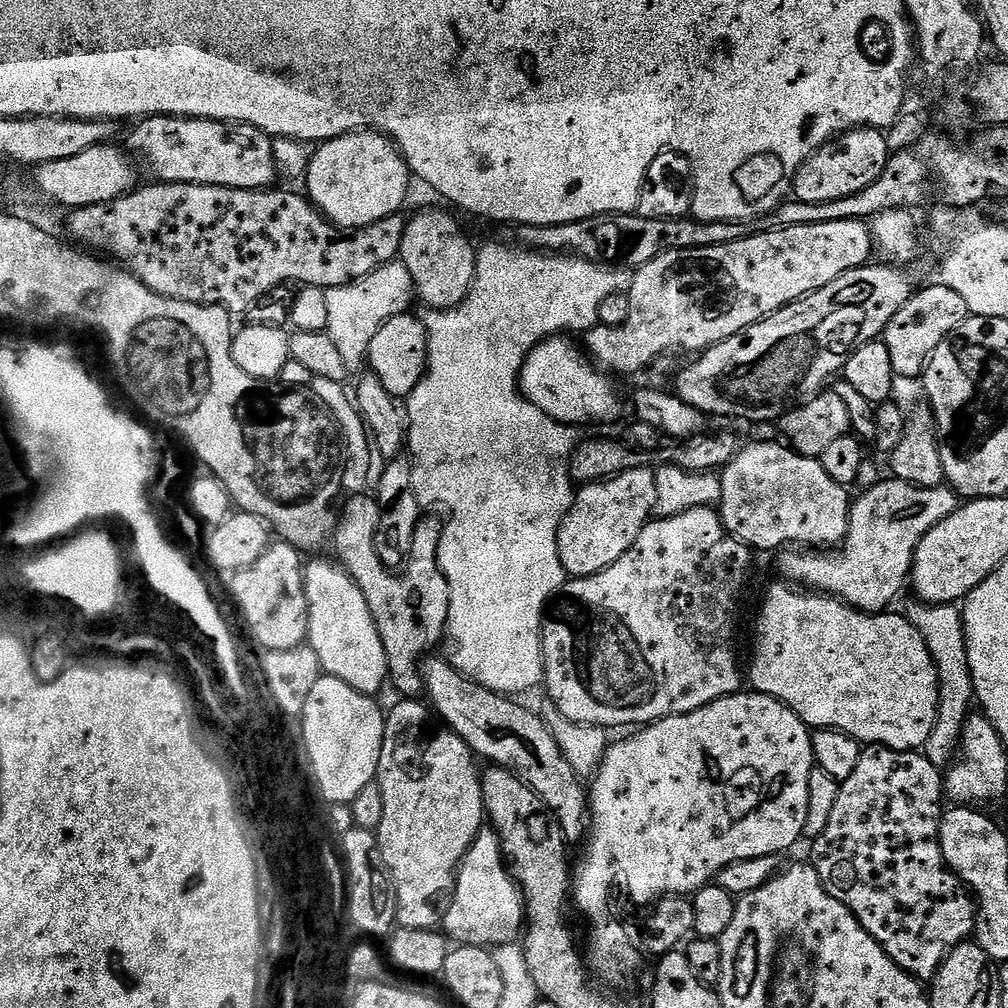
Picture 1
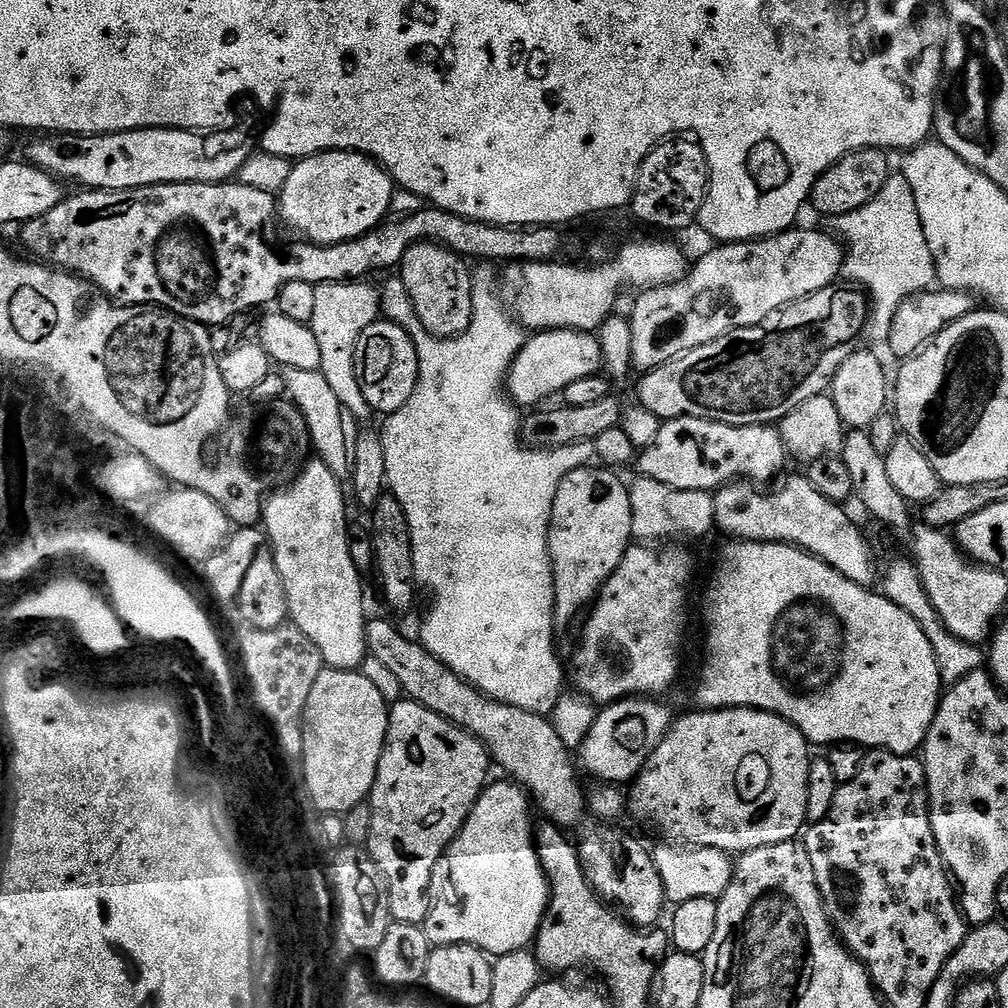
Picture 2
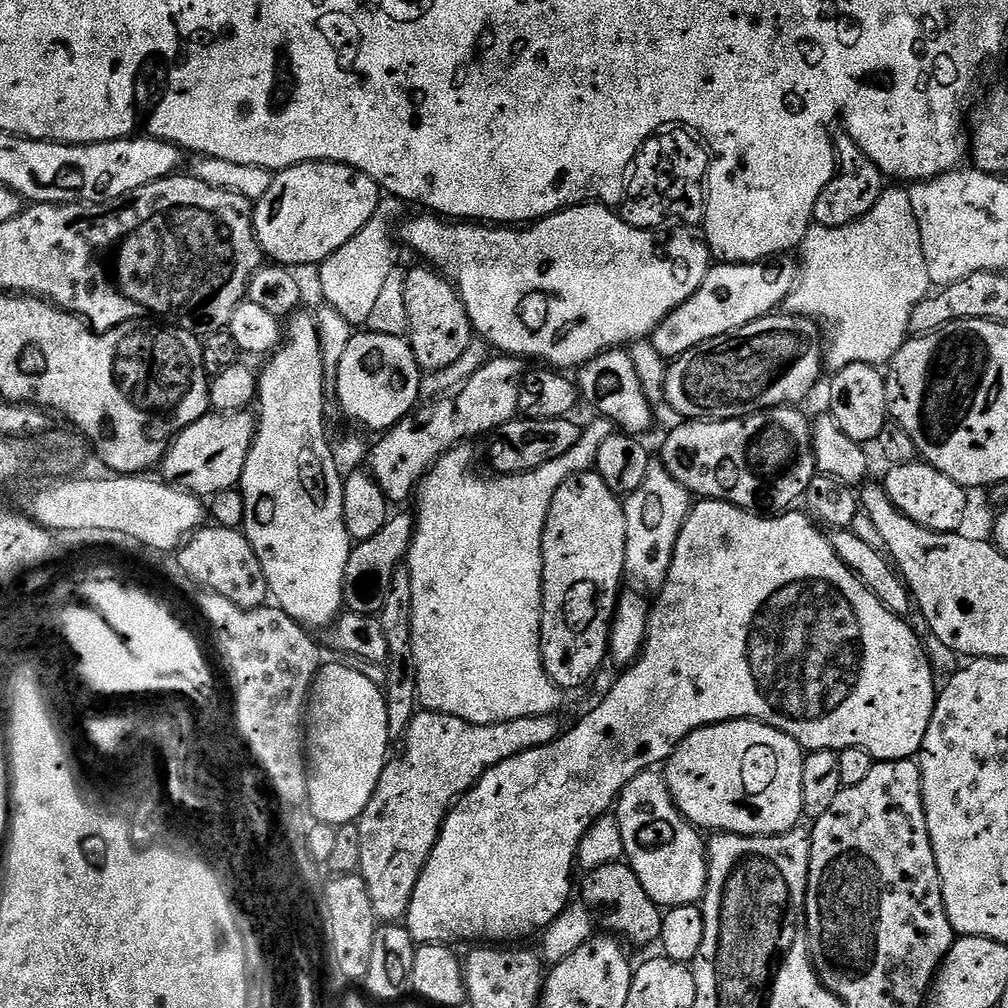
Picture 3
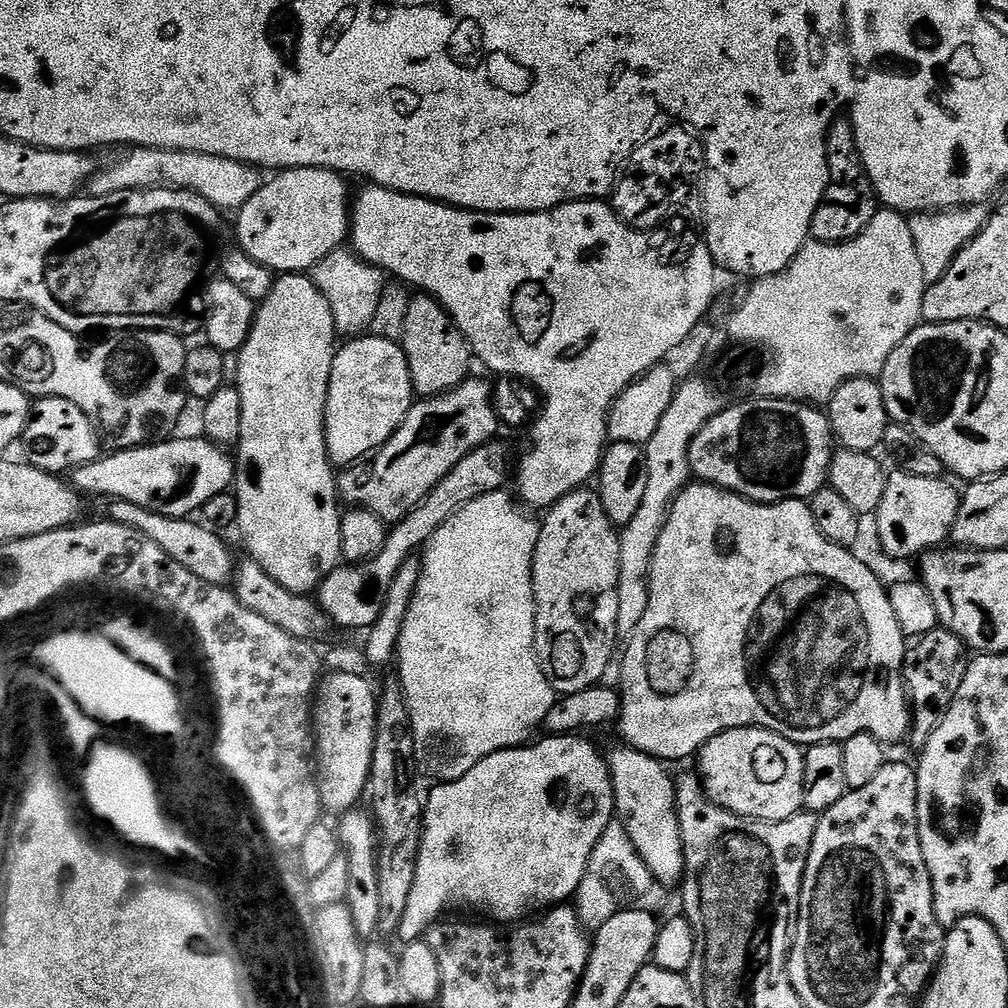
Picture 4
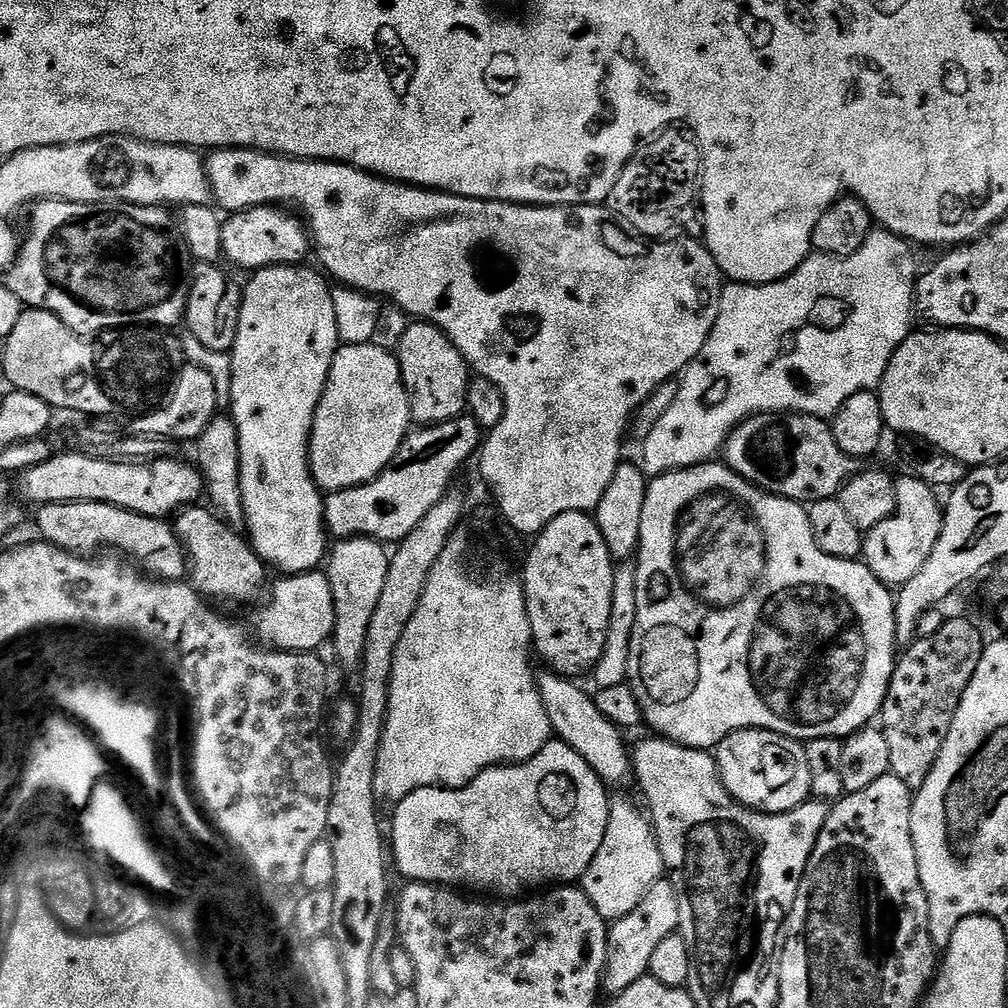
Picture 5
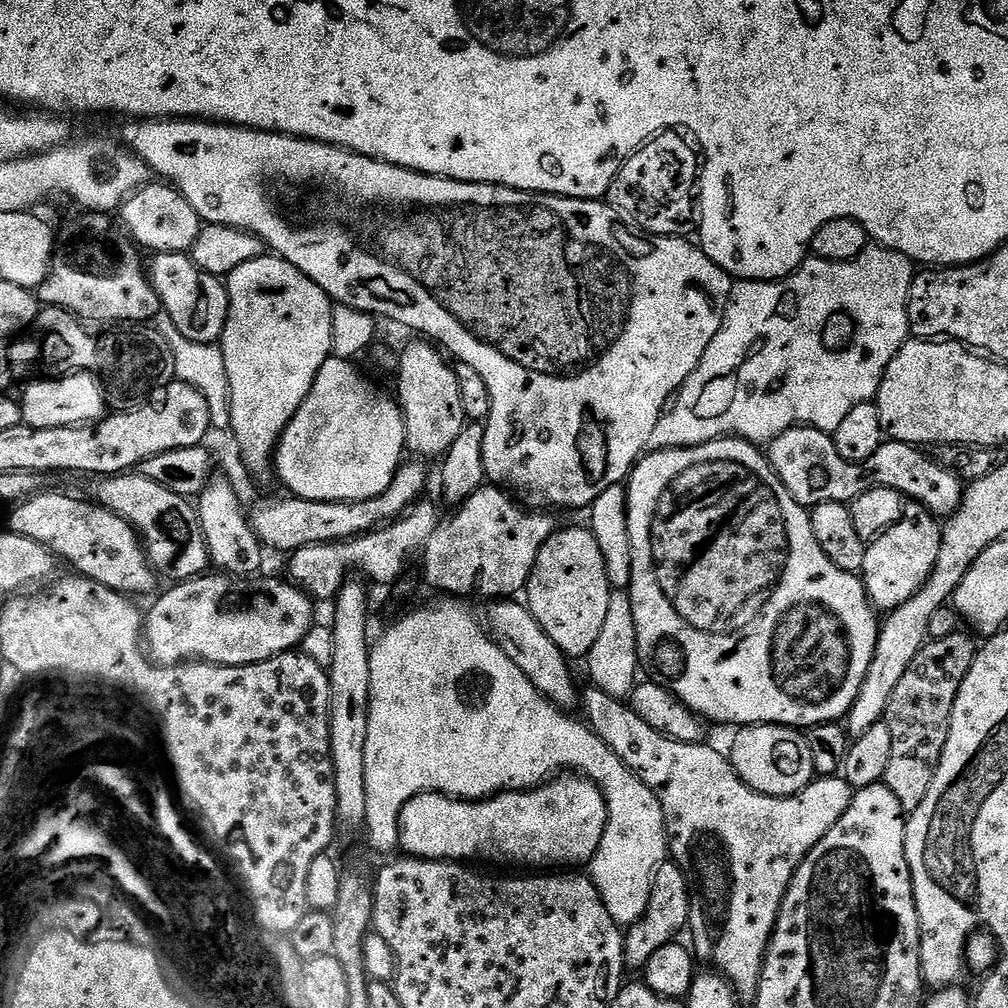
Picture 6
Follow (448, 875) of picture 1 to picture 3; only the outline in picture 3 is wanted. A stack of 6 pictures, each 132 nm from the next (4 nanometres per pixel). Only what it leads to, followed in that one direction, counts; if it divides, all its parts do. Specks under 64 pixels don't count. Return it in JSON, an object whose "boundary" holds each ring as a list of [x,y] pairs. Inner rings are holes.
{"boundary":[[[417,711],[410,726],[404,731],[404,749],[400,757],[397,760],[396,757],[389,759],[385,764],[382,778],[358,821],[362,834],[362,858],[358,875],[370,890],[370,902],[374,906],[377,921],[400,922],[407,917],[414,886],[418,886],[418,878],[426,866],[428,855],[434,850],[436,839],[440,837],[444,820],[453,804],[506,758],[514,758],[520,752],[541,748],[558,739],[562,735],[558,717],[553,714],[518,718],[501,724],[471,724],[450,714]]]}

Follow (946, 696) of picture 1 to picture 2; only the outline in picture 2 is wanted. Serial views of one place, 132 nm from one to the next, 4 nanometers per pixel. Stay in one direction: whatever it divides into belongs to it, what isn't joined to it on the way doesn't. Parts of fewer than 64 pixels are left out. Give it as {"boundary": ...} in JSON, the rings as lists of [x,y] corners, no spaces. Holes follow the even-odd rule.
{"boundary":[[[907,557],[898,558],[891,562],[888,572],[883,573],[882,584],[884,580],[883,595],[888,600],[894,602],[900,609],[906,610],[908,614],[920,626],[926,638],[930,640],[931,646],[934,647],[935,660],[938,662],[941,683],[951,686],[959,682],[962,678],[971,673],[979,671],[985,663],[986,656],[981,651],[979,645],[966,643],[964,640],[950,634],[949,628],[942,622],[941,616],[934,610],[933,603],[930,602],[929,595],[926,594],[925,588],[921,584],[921,576],[918,574],[916,565]]]}

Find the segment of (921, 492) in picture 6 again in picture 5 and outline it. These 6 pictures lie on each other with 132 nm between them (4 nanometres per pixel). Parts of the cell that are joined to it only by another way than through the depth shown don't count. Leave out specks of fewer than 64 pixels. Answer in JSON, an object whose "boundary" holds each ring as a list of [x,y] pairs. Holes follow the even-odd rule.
{"boundary":[[[760,412],[757,416],[748,416],[728,435],[722,460],[765,492],[785,496],[805,506],[814,500],[839,497],[849,475],[858,468],[857,461],[838,446],[831,423],[804,412]]]}

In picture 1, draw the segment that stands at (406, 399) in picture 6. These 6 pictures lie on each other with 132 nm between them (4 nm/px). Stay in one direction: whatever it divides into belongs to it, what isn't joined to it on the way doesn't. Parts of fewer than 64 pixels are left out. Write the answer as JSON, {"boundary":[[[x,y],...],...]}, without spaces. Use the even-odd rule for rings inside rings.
{"boundary":[[[432,208],[429,212],[418,213],[413,220],[409,219],[405,223],[398,260],[406,266],[406,270],[410,270],[410,278],[416,284],[416,295],[421,305],[437,310],[451,310],[457,308],[468,296],[476,277],[476,253],[477,249],[472,248],[467,234],[460,229],[459,222],[450,213]]]}

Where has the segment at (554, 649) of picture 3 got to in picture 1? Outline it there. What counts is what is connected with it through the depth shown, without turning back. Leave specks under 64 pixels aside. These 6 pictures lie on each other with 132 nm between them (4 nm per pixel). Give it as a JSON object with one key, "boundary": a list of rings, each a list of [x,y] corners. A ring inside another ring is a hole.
{"boundary":[[[651,467],[631,468],[629,472],[623,472],[621,476],[613,476],[610,480],[597,480],[594,484],[583,485],[579,489],[581,492],[575,493],[571,501],[568,513],[564,515],[564,521],[560,523],[560,533],[558,538],[558,550],[560,551],[560,561],[565,573],[569,577],[593,576],[606,566],[618,562],[630,546],[642,534],[645,524],[648,523],[654,512],[656,503],[656,473]]]}

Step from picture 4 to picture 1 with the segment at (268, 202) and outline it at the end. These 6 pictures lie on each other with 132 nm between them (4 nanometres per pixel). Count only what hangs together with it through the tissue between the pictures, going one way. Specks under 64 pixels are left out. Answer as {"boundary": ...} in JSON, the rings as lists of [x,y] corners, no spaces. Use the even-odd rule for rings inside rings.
{"boundary":[[[375,130],[348,132],[323,141],[313,151],[306,177],[306,196],[324,219],[332,221],[337,228],[365,228],[401,211],[408,196],[408,180],[407,162],[384,133]]]}

